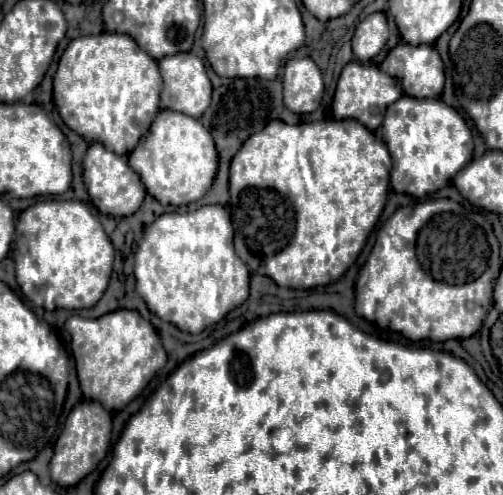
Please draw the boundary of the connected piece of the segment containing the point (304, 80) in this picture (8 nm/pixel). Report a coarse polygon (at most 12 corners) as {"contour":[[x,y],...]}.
{"contour":[[310,58],[284,66],[284,104],[296,114],[320,106],[324,82]]}

